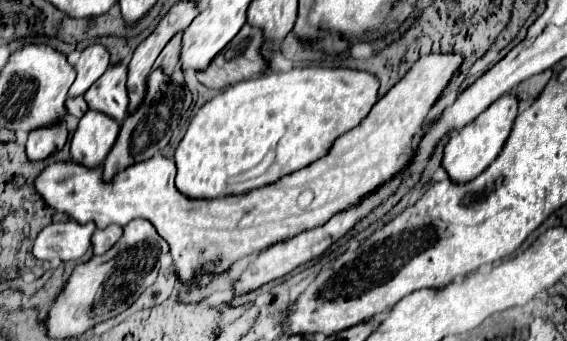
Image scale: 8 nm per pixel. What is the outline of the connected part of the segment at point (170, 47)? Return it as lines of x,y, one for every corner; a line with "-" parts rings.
178,32
162,50
162,54
158,56
154,68
168,68
168,72
172,72
172,68
180,62
180,52
182,52
182,32

